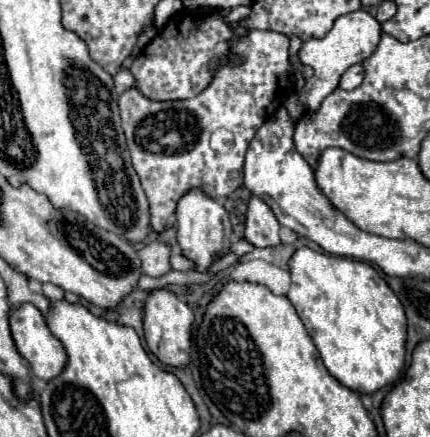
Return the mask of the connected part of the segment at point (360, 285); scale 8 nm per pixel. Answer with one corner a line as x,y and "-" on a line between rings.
301,248
289,260
289,272
291,290
287,298
295,306
299,318
303,320
313,344
321,354
327,372
339,384
359,394
373,394
385,386
395,384
405,366
407,318
399,298
395,296
395,292
391,292
391,288
387,288
387,282
377,274
377,270
365,262
333,258
311,248

